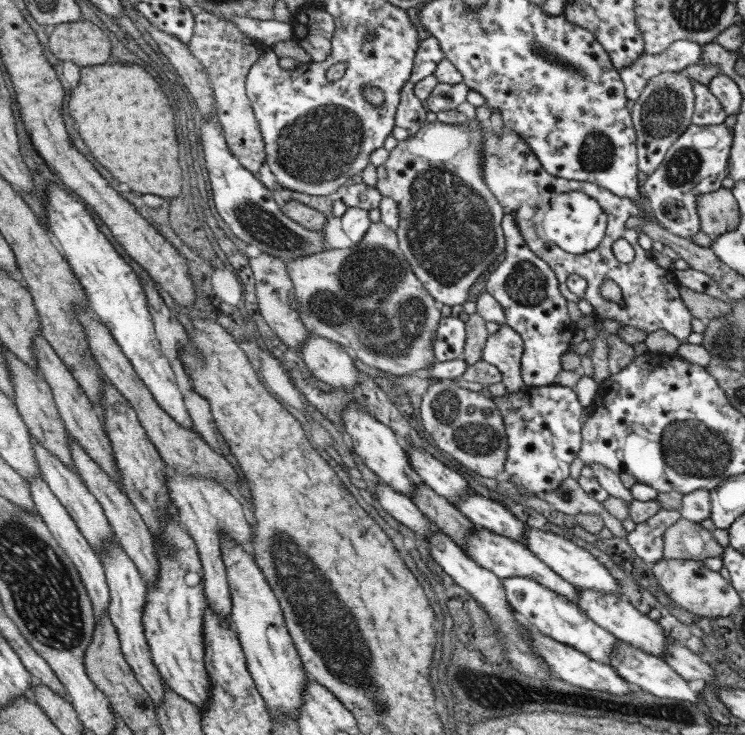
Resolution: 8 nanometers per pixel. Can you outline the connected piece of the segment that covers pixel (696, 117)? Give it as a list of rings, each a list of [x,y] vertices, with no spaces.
[[[692,79],[695,108],[691,122],[698,126],[719,125],[726,120],[727,112],[722,110],[718,98],[710,93],[708,86]]]

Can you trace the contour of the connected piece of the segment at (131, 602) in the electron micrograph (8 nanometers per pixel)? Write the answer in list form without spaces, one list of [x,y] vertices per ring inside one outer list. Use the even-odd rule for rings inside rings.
[[[118,541],[114,542],[99,557],[105,571],[107,585],[109,586],[110,600],[107,612],[113,625],[116,627],[119,641],[121,642],[121,652],[126,663],[131,666],[138,682],[151,696],[151,700],[157,710],[163,701],[164,689],[161,675],[152,661],[152,654],[150,653],[149,644],[145,637],[144,625],[142,624],[147,597],[147,585],[142,580],[138,567],[126,554],[126,551],[122,549]]]

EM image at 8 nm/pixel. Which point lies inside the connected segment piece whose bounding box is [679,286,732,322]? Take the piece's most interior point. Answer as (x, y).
(701, 305)

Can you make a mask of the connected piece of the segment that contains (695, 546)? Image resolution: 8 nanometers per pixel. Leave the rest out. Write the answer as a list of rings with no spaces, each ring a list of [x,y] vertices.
[[[681,519],[664,534],[663,558],[701,561],[723,558],[725,548],[700,523]]]

